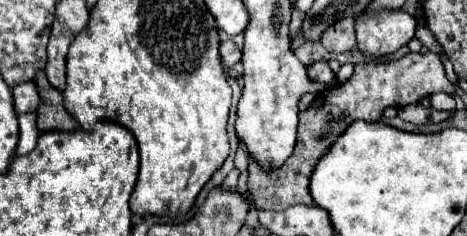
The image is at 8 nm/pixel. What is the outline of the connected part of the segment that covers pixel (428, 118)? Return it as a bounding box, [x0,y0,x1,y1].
[397,104,451,124]

